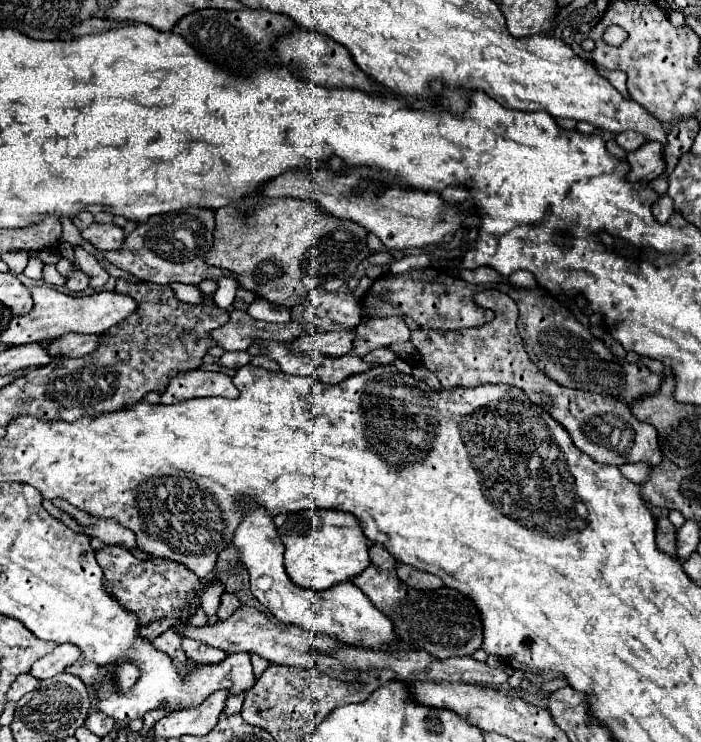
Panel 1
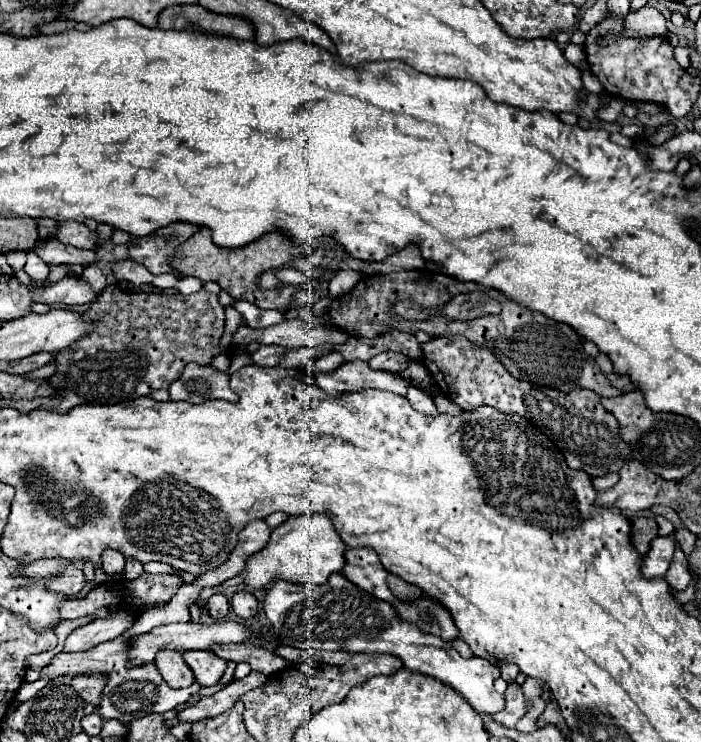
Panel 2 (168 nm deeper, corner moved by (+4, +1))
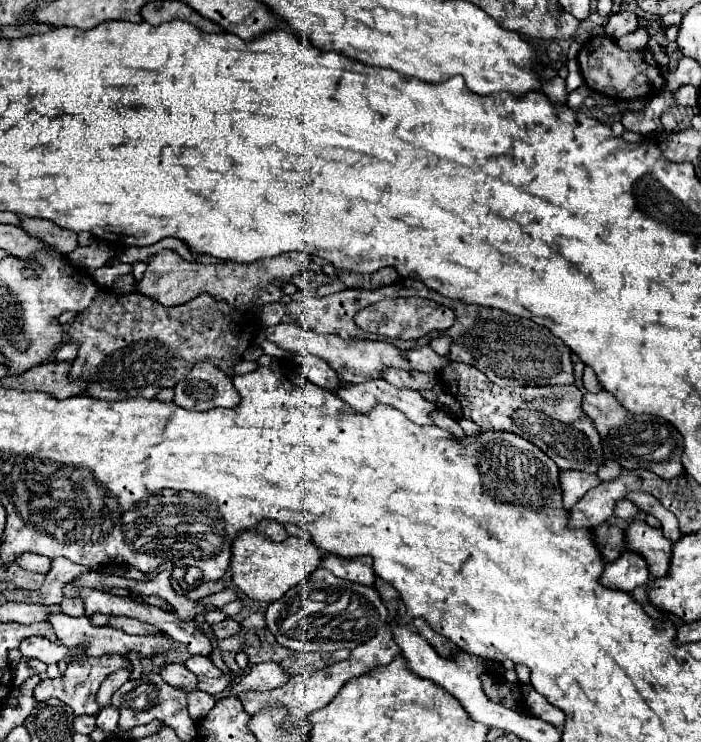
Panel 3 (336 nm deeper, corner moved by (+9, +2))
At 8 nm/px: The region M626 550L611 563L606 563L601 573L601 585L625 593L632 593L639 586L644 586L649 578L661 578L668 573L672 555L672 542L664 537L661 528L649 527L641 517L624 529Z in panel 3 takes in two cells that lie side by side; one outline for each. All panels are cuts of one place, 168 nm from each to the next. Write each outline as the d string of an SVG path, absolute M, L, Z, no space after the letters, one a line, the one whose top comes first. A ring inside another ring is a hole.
M641 517L624 529L626 550L638 553L648 565L650 578L661 578L668 573L672 542L664 537L661 528L649 527Z
M625 550L611 563L606 563L601 573L601 585L608 586L625 593L632 593L639 586L644 586L650 578L645 559L638 553Z

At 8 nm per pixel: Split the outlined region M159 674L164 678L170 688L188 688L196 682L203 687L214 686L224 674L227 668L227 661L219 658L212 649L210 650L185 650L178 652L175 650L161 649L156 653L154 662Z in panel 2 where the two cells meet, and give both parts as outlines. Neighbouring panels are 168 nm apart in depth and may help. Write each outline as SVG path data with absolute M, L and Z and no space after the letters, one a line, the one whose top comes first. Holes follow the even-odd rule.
M161 649L156 653L153 663L170 688L188 688L195 682L192 669L178 651Z
M185 650L182 657L192 669L195 682L203 687L214 686L224 674L227 661L210 650Z

